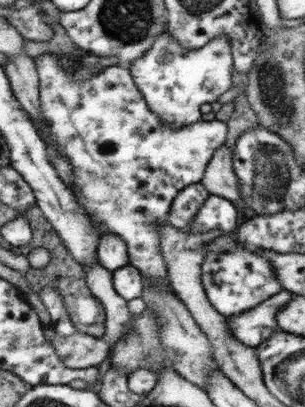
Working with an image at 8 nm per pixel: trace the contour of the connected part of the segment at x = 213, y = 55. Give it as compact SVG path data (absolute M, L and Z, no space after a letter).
M166 26L165 31L156 37L152 48L132 62L128 69L148 108L162 121L162 125L183 129L201 120L202 104L216 102L233 87L233 50L226 32L194 50L182 48L181 43L167 30Z

